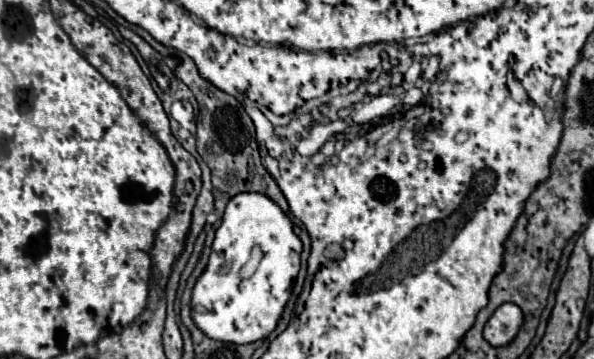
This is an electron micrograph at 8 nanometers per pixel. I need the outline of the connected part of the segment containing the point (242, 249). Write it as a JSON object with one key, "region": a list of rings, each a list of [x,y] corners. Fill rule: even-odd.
{"region":[[[240,193],[240,195],[238,195],[238,197],[232,197],[232,199],[230,199],[230,201],[228,201],[228,205],[226,205],[226,211],[224,211],[224,215],[222,215],[222,223],[220,223],[220,227],[218,227],[218,229],[216,229],[216,237],[214,237],[214,243],[212,243],[212,253],[210,253],[210,257],[208,257],[208,265],[206,265],[206,269],[204,269],[204,271],[202,271],[202,275],[200,275],[200,277],[198,277],[198,281],[196,281],[196,285],[194,285],[194,289],[192,289],[192,301],[190,301],[190,305],[192,305],[192,321],[194,321],[194,323],[196,323],[196,325],[198,325],[198,329],[202,329],[202,333],[206,333],[206,337],[210,337],[210,339],[214,339],[214,341],[226,341],[226,343],[254,343],[254,341],[260,341],[260,339],[264,339],[264,337],[268,337],[268,335],[270,335],[270,333],[272,333],[272,331],[274,331],[274,329],[276,329],[276,325],[278,325],[278,319],[280,319],[280,315],[282,315],[282,311],[284,311],[284,307],[286,307],[286,301],[288,301],[288,299],[290,299],[290,287],[292,287],[292,281],[294,281],[294,277],[296,277],[296,275],[298,275],[298,269],[300,269],[300,251],[302,251],[302,243],[300,243],[300,239],[298,239],[298,235],[296,235],[296,233],[294,233],[294,227],[292,227],[292,223],[290,223],[290,219],[288,219],[288,217],[286,217],[286,215],[284,215],[284,211],[282,211],[282,209],[278,209],[278,205],[276,205],[276,203],[274,203],[274,201],[270,201],[270,199],[268,199],[268,197],[266,197],[266,195],[260,195],[260,193]],[[260,237],[266,237],[266,255],[264,255],[264,267],[262,267],[262,269],[260,269],[260,267],[258,267],[258,271],[256,271],[256,273],[254,273],[254,277],[250,277],[250,279],[240,279],[240,275],[238,275],[238,271],[240,271],[240,267],[242,267],[242,265],[244,265],[244,263],[246,263],[246,261],[248,261],[248,259],[250,259],[250,251],[252,251],[252,247],[260,247],[260,249],[262,249],[262,253],[264,253],[264,243],[262,243],[262,241],[260,241]]]}

